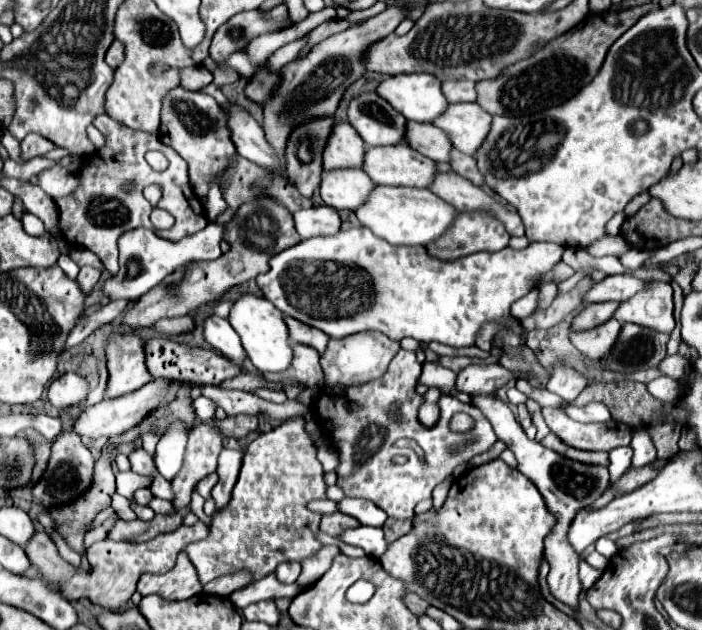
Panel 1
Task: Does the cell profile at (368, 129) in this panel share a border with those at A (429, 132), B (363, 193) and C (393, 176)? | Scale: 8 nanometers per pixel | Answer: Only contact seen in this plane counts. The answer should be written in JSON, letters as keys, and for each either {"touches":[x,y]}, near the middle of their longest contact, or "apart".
{"A":{"touches":[408,133]},"B":"apart","C":{"touches":[389,145]}}

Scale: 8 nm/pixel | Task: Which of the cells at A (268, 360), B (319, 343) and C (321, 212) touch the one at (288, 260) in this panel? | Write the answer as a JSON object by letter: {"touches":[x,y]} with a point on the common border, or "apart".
{"A":{"touches":[274,305]},"B":{"touches":[308,325]},"C":{"touches":[322,235]}}

